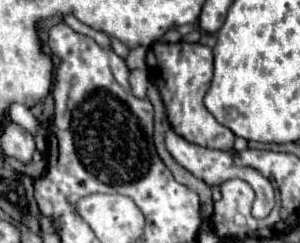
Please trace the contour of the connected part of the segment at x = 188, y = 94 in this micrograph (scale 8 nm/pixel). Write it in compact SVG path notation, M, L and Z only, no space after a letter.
M155 42L149 46L147 52L147 68L149 68L149 78L155 82L155 86L163 96L169 124L181 138L203 148L217 148L225 152L233 150L231 146L235 134L227 126L219 124L203 104L203 96L207 94L209 82L213 78L213 50L209 46L189 44L189 42L177 42L177 44Z

